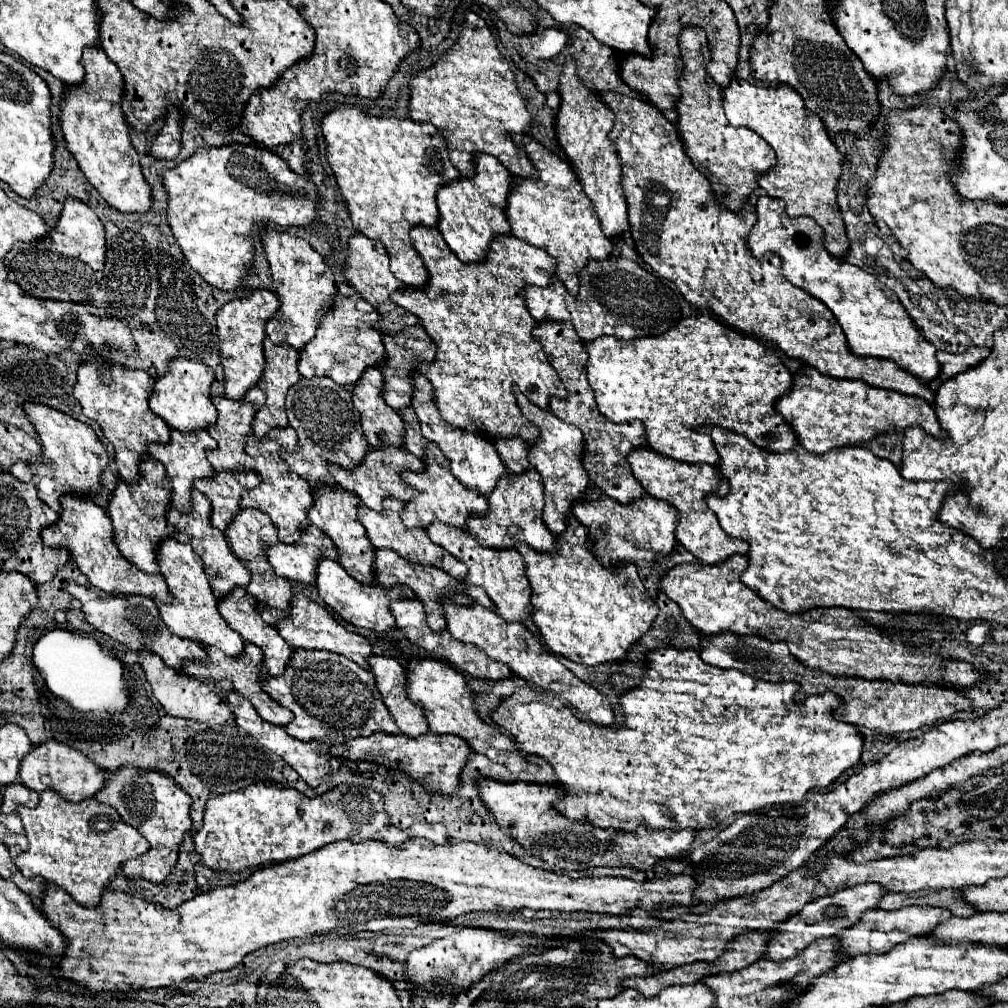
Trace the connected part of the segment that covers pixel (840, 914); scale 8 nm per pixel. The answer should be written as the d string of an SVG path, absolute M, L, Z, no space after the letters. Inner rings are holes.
M860 884L860 886L854 886L854 888L840 890L834 896L826 896L826 898L818 898L814 902L808 902L802 912L798 912L796 916L792 916L790 920L786 920L778 928L774 928L776 936L770 940L766 956L770 960L794 958L796 954L800 954L800 950L804 950L806 946L810 946L816 938L838 936L838 932L854 926L860 920L860 914L864 914L870 908L878 908L880 898L884 898L886 892L888 890L884 890L884 886Z

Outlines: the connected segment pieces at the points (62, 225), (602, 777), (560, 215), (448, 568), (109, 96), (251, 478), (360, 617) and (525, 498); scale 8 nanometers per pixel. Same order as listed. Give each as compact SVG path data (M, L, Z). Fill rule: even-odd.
M66 198L64 210L60 214L58 226L48 232L48 236L28 242L28 244L16 244L10 254L4 258L4 264L8 268L8 280L18 282L26 292L38 296L38 298L48 298L48 300L62 300L62 302L84 302L88 300L94 292L100 290L100 282L104 276L104 266L106 266L106 232L104 224L100 218L94 214L94 210L76 200L76 198Z
M662 648L654 650L648 656L648 672L642 680L642 684L624 696L620 696L622 710L626 714L624 728L604 728L598 724L582 722L572 714L572 710L558 700L552 694L536 694L530 688L520 688L510 698L504 698L498 710L492 714L492 720L496 720L498 726L502 726L508 734L514 736L518 748L526 750L528 754L538 754L546 758L558 776L558 784L564 788L566 798L556 802L556 808L570 820L590 822L598 828L614 828L620 832L636 832L638 826L644 826L648 830L704 830L704 828L716 828L722 820L726 820L732 814L744 814L744 812L756 812L768 806L780 806L780 804L794 804L800 802L808 790L812 788L828 788L832 782L838 780L842 772L856 766L860 762L862 750L864 750L864 736L858 732L858 728L850 722L842 722L834 718L834 712L838 710L844 700L838 698L838 694L826 692L822 696L806 696L802 702L796 700L798 694L798 682L764 682L758 678L752 678L748 674L742 674L740 670L722 670L718 666L706 664L700 654L694 648L688 650L674 650L674 648Z
M516 136L514 142L524 146L528 158L540 172L540 180L516 178L516 186L506 204L506 214L512 226L512 234L554 256L558 260L556 264L558 278L566 284L568 292L576 298L580 288L578 272L584 270L584 266L588 266L590 260L610 258L614 250L614 242L602 232L592 200L584 194L572 166L560 160L556 154L552 154L532 136Z
M386 498L386 500L384 500L384 512L382 512L382 514L378 514L378 512L374 512L374 510L370 510L370 508L366 508L366 506L362 506L362 508L360 508L360 520L362 520L364 528L366 528L366 534L368 534L370 542L372 542L376 548L390 548L390 550L398 552L398 554L404 556L404 558L416 560L416 562L420 562L420 564L424 564L424 566L436 566L436 568L448 572L452 578L464 580L464 576L468 574L468 572L466 572L468 568L466 568L460 560L456 560L452 554L448 554L444 548L432 544L432 540L428 538L428 534L426 534L424 528L408 530L408 528L404 526L402 518L400 518L402 510L404 510L404 502L400 502L400 500L396 500L396 498Z
M102 48L86 50L82 56L82 64L86 68L86 78L82 86L66 88L66 96L62 100L62 132L66 138L68 150L74 154L80 170L84 172L86 180L102 194L102 198L118 212L122 214L146 214L152 208L152 188L148 188L148 182L140 170L140 160L136 156L136 150L130 142L130 130L128 122L122 114L120 102L124 100L124 78L116 64L104 54Z
M242 470L242 474L218 472L216 478L202 478L194 482L194 488L202 492L212 504L212 526L226 530L228 522L240 512L240 498L244 490L252 490L260 484L260 474L252 470Z
M320 560L320 566L316 568L318 580L316 588L320 598L334 608L346 622L354 624L356 628L366 628L366 630L376 630L376 632L388 632L396 626L392 614L390 614L390 604L396 600L416 600L416 594L408 590L408 586L392 586L392 588L382 588L378 584L366 586L356 582L338 562L332 560Z
M528 468L520 476L510 474L510 476L502 478L496 484L496 488L492 490L492 494L488 496L486 516L482 516L482 518L472 516L468 520L468 532L482 546L496 548L496 550L506 550L506 548L512 548L514 544L522 542L542 554L556 552L558 540L542 522L542 478L540 478L540 474L536 474L534 468Z

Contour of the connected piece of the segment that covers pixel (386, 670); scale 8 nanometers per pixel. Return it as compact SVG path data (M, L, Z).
M376 654L368 658L368 664L376 676L382 700L386 708L390 710L396 726L402 730L402 734L410 738L426 734L428 722L424 718L422 706L406 698L406 676L408 676L406 672L408 670L394 658L376 656Z

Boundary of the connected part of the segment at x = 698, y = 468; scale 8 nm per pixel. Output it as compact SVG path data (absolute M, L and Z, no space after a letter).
M640 448L640 450L630 452L628 462L632 466L634 478L644 486L648 496L654 496L654 498L664 500L664 502L672 504L674 508L678 508L680 522L678 522L678 528L676 528L676 538L702 564L716 566L716 564L728 560L732 554L746 554L748 552L748 544L744 540L736 540L736 538L728 536L722 530L716 514L712 514L712 510L706 504L708 494L722 496L722 494L728 492L726 478L720 476L714 466L678 462L678 460L662 456L654 450L650 450L650 448Z

